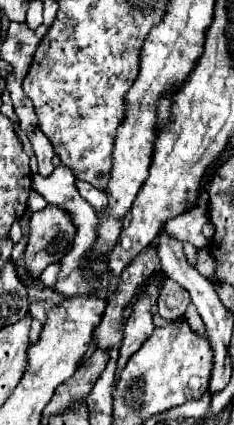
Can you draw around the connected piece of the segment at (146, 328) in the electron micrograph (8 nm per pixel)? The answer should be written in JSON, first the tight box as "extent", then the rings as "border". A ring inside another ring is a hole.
{"extent":[117,283,159,375],"border":[[[149,283],[145,293],[139,295],[133,313],[129,315],[127,323],[125,323],[125,339],[121,343],[121,351],[119,351],[119,359],[117,359],[117,375],[121,371],[121,367],[125,367],[125,363],[129,361],[129,355],[133,355],[133,351],[139,351],[139,347],[145,343],[145,339],[153,333],[153,313],[151,313],[151,305],[157,305],[157,297],[159,297],[159,287],[157,283]]]}

